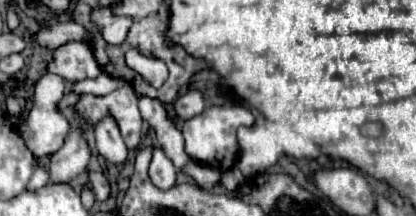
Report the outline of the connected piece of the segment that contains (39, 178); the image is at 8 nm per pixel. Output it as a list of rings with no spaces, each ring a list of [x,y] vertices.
[[[40,164],[35,170],[26,188],[29,191],[37,190],[47,185],[49,183],[49,180],[50,174],[48,172],[48,169],[44,165]]]

